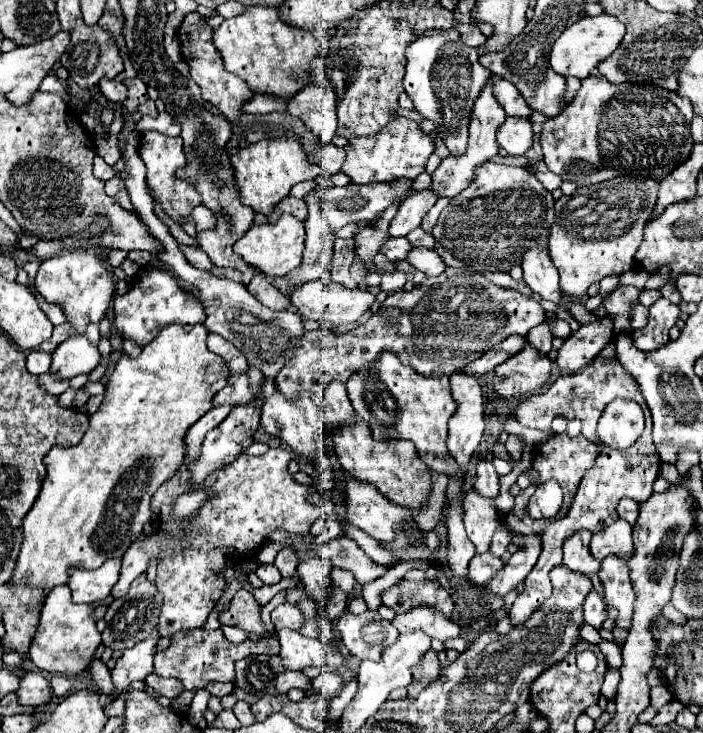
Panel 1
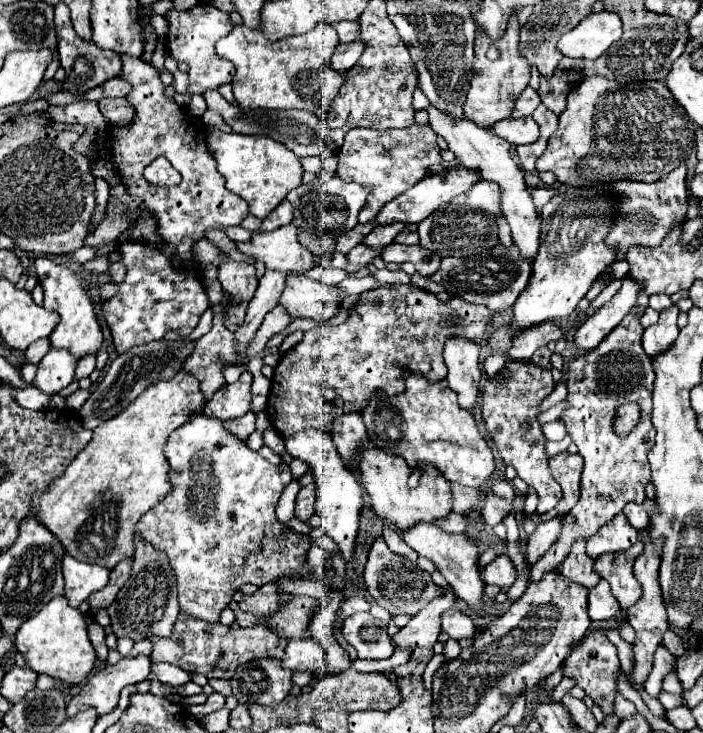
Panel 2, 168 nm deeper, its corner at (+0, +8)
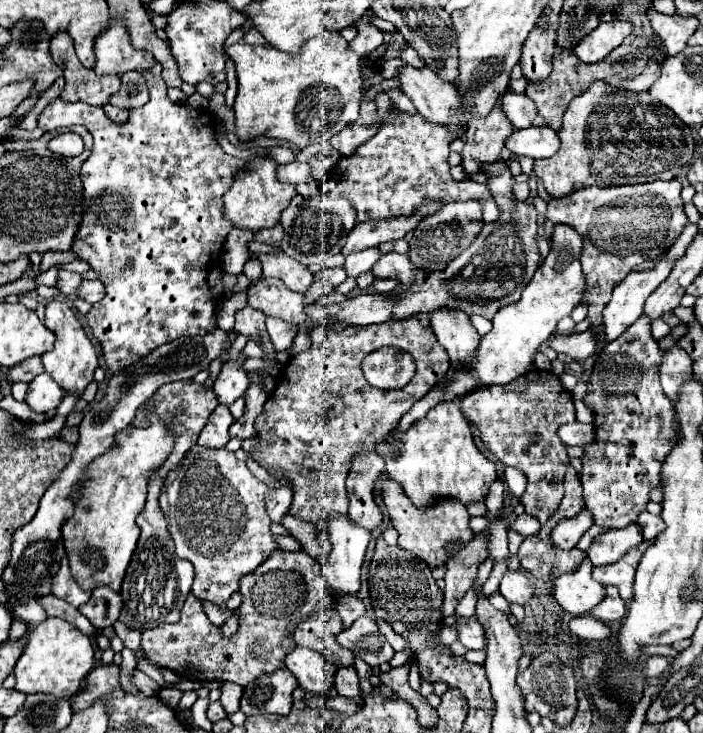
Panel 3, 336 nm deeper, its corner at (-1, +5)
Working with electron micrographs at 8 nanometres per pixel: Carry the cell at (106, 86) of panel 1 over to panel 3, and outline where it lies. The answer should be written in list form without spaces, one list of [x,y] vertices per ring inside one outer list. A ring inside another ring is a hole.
[[[128,71],[122,75],[122,87],[118,93],[114,93],[110,97],[110,103],[122,109],[132,109],[132,107],[140,107],[148,101],[148,87],[142,75],[138,75],[136,71]]]

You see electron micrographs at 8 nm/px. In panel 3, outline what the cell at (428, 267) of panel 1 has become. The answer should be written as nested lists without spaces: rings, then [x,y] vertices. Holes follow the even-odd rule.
[[[400,253],[382,255],[378,263],[372,267],[372,273],[376,277],[392,277],[406,287],[414,283],[424,283],[428,277],[428,271],[424,271],[422,267],[416,267],[408,255],[400,255]]]

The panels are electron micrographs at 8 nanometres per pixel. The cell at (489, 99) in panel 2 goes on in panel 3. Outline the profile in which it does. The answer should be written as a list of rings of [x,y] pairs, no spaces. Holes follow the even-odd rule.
[[[504,93],[498,95],[494,109],[486,117],[468,121],[468,137],[462,149],[462,165],[466,175],[478,173],[480,163],[496,161],[504,149],[504,139],[514,131],[514,125],[502,111],[502,95]]]

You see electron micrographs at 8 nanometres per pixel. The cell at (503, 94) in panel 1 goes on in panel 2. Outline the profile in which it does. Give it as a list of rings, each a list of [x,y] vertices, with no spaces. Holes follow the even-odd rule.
[[[527,86],[521,94],[519,94],[519,98],[515,100],[515,110],[513,110],[513,116],[515,118],[525,118],[525,116],[531,116],[533,114],[533,110],[539,106],[539,94],[531,88],[531,86]]]

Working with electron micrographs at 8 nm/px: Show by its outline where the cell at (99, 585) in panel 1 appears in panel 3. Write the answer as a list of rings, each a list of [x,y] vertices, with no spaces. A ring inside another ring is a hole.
[[[62,561],[62,567],[60,567],[60,571],[56,573],[56,579],[54,579],[52,593],[54,593],[56,597],[68,601],[68,603],[74,605],[74,607],[84,605],[84,603],[90,599],[90,595],[92,595],[92,591],[84,591],[84,589],[76,583],[76,579],[74,579],[72,573],[70,573],[68,561]]]

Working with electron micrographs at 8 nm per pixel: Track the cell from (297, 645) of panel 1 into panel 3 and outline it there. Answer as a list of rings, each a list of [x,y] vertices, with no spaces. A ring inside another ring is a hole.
[[[296,647],[286,655],[286,669],[298,679],[304,691],[328,695],[334,685],[336,665],[324,659],[318,651]]]

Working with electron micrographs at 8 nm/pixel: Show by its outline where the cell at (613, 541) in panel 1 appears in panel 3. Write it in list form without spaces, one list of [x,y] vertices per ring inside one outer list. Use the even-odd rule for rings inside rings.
[[[630,523],[628,527],[620,529],[620,531],[606,531],[602,535],[598,535],[590,549],[586,551],[588,559],[598,567],[598,565],[610,565],[616,563],[630,547],[636,547],[638,543],[642,543],[642,531],[636,523]]]

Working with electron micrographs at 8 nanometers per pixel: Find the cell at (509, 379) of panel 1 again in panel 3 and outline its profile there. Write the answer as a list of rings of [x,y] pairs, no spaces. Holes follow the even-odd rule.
[[[530,371],[524,377],[516,379],[512,383],[512,389],[494,389],[488,385],[470,391],[462,399],[462,413],[480,429],[482,441],[488,443],[488,449],[506,466],[524,471],[528,487],[520,501],[526,507],[526,513],[536,517],[540,523],[546,523],[552,517],[564,497],[564,485],[558,473],[560,469],[564,471],[564,467],[568,467],[568,455],[556,435],[556,429],[562,423],[576,421],[570,393],[562,387],[562,383],[560,389],[552,389],[556,383],[558,379],[552,373]]]

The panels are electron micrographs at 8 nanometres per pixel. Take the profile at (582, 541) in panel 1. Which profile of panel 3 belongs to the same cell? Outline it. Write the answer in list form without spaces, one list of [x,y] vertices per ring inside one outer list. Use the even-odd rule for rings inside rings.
[[[586,557],[574,571],[564,573],[554,583],[554,597],[566,615],[584,615],[606,595],[606,587],[592,579],[592,563]]]

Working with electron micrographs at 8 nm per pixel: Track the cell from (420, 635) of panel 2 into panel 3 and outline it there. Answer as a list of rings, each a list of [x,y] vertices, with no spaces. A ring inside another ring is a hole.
[[[476,537],[474,541],[468,543],[468,547],[460,555],[456,555],[456,559],[448,559],[446,577],[444,577],[446,597],[442,603],[442,619],[448,615],[454,615],[458,601],[466,595],[466,591],[472,587],[472,583],[476,579],[478,565],[484,559],[488,559],[486,541],[488,539]]]

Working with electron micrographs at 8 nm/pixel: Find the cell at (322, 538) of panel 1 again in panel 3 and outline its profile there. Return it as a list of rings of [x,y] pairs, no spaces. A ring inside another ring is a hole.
[[[278,551],[272,559],[266,559],[264,565],[252,571],[252,575],[246,575],[240,581],[240,591],[244,601],[236,611],[240,617],[240,629],[236,635],[220,635],[218,627],[206,617],[202,603],[188,595],[178,623],[154,627],[142,633],[146,657],[156,665],[174,671],[182,679],[232,681],[246,687],[262,673],[272,673],[284,667],[286,653],[296,647],[292,639],[296,623],[314,611],[318,601],[330,595],[322,563],[306,551]]]

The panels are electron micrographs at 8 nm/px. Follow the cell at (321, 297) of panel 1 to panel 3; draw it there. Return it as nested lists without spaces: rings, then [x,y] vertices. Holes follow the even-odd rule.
[[[260,279],[248,289],[248,303],[266,315],[280,317],[286,323],[300,325],[308,319],[306,293],[288,291],[280,279]]]

